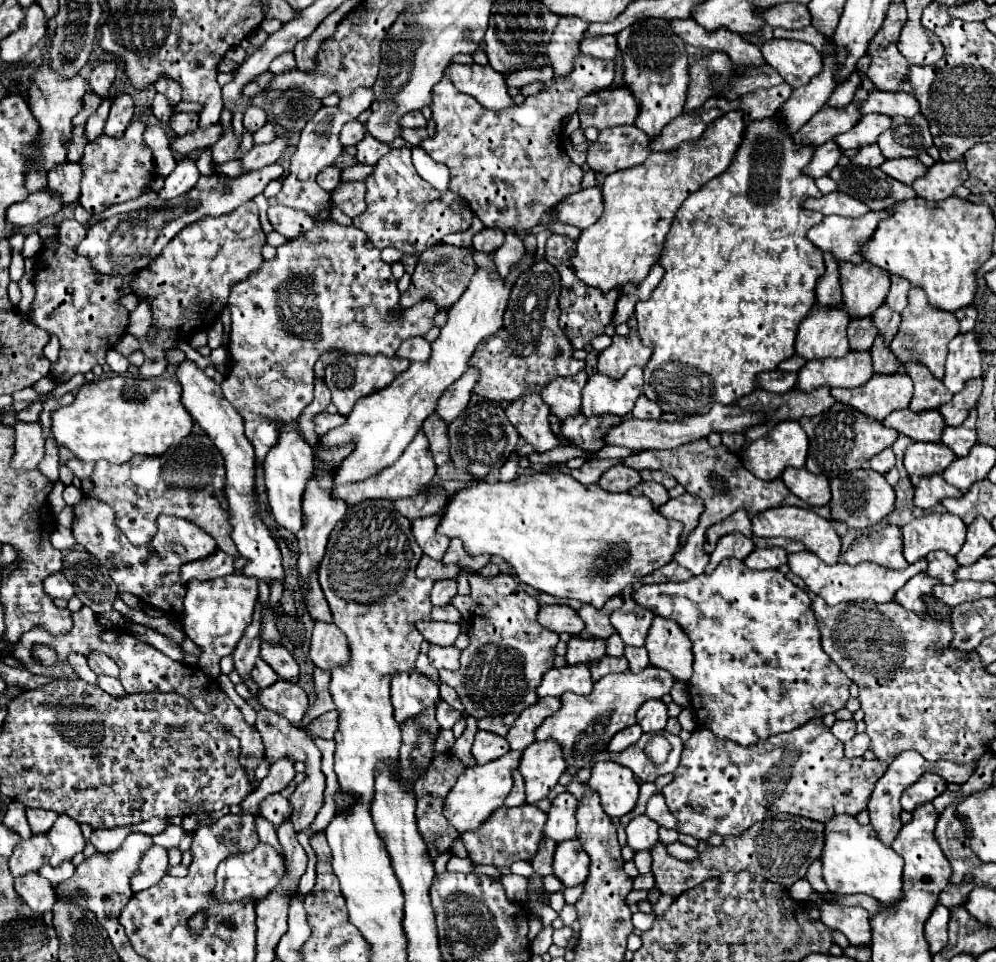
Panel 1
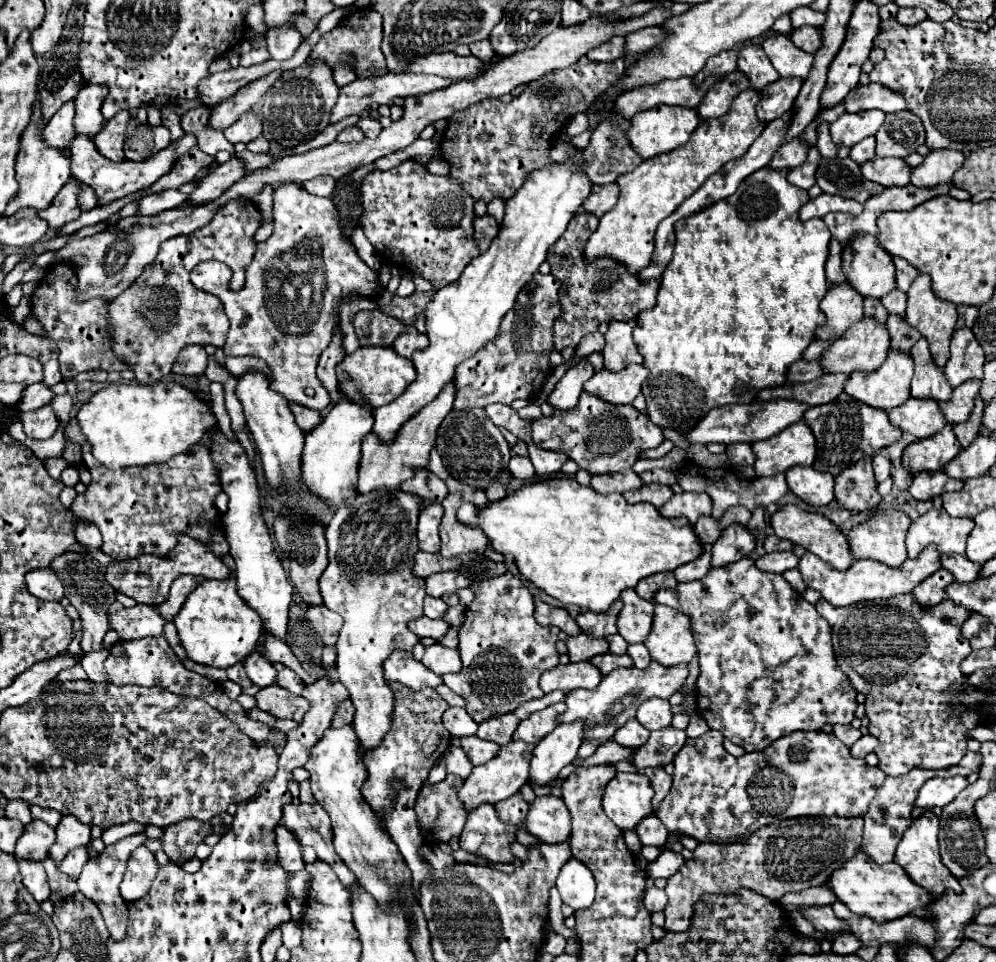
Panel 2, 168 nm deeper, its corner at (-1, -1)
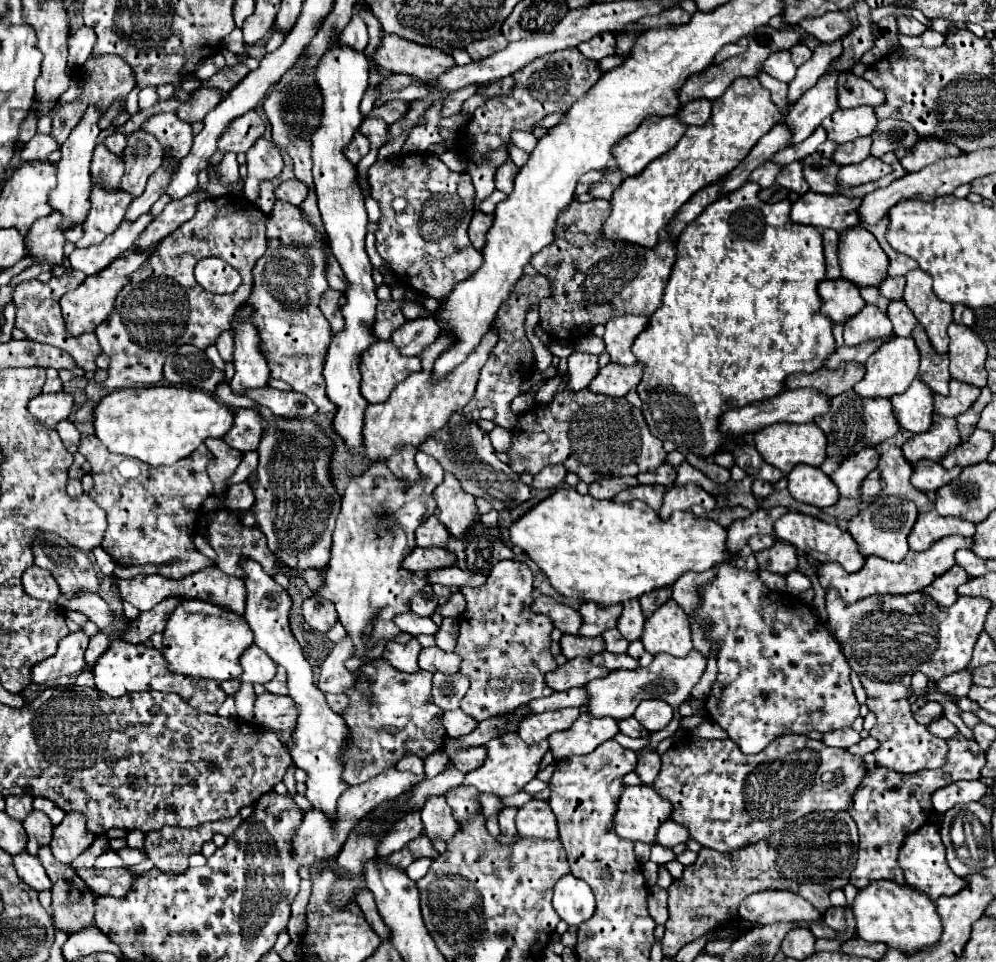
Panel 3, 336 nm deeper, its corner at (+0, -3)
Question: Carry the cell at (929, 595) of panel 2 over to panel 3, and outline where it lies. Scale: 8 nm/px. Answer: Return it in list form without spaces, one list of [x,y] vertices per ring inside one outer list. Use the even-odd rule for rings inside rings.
[[[954,566],[946,574],[942,574],[934,584],[930,584],[924,592],[928,596],[932,596],[940,606],[950,606],[958,600],[956,588],[968,580],[970,580],[970,576],[966,574],[966,570],[962,570],[962,566]]]

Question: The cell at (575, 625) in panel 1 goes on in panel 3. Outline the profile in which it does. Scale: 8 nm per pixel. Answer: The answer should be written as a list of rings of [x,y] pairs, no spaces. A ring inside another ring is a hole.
[[[538,596],[532,604],[532,610],[536,614],[544,614],[544,616],[552,618],[554,626],[558,630],[562,630],[564,634],[578,634],[578,630],[580,630],[582,616],[578,614],[578,610],[574,610],[572,606],[560,604],[548,596]]]

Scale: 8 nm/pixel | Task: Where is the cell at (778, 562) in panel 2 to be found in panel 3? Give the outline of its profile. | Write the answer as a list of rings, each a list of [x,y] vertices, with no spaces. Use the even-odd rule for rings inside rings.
[[[774,540],[772,548],[766,548],[758,554],[754,554],[758,560],[758,566],[762,570],[770,570],[776,574],[788,574],[798,566],[798,554],[792,544],[786,544],[782,540]]]

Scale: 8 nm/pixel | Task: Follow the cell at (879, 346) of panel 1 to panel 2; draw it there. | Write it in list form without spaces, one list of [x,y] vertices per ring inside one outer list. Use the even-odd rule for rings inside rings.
[[[889,316],[887,330],[891,336],[891,350],[897,350],[897,352],[909,352],[913,344],[921,338],[921,334],[915,328],[907,326],[905,320],[899,316]]]

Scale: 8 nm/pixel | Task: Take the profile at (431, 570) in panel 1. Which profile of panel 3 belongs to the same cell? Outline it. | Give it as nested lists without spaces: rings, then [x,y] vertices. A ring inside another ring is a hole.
[[[430,546],[430,548],[416,548],[404,562],[402,568],[410,572],[432,572],[438,568],[448,568],[456,562],[454,554],[442,546]]]

